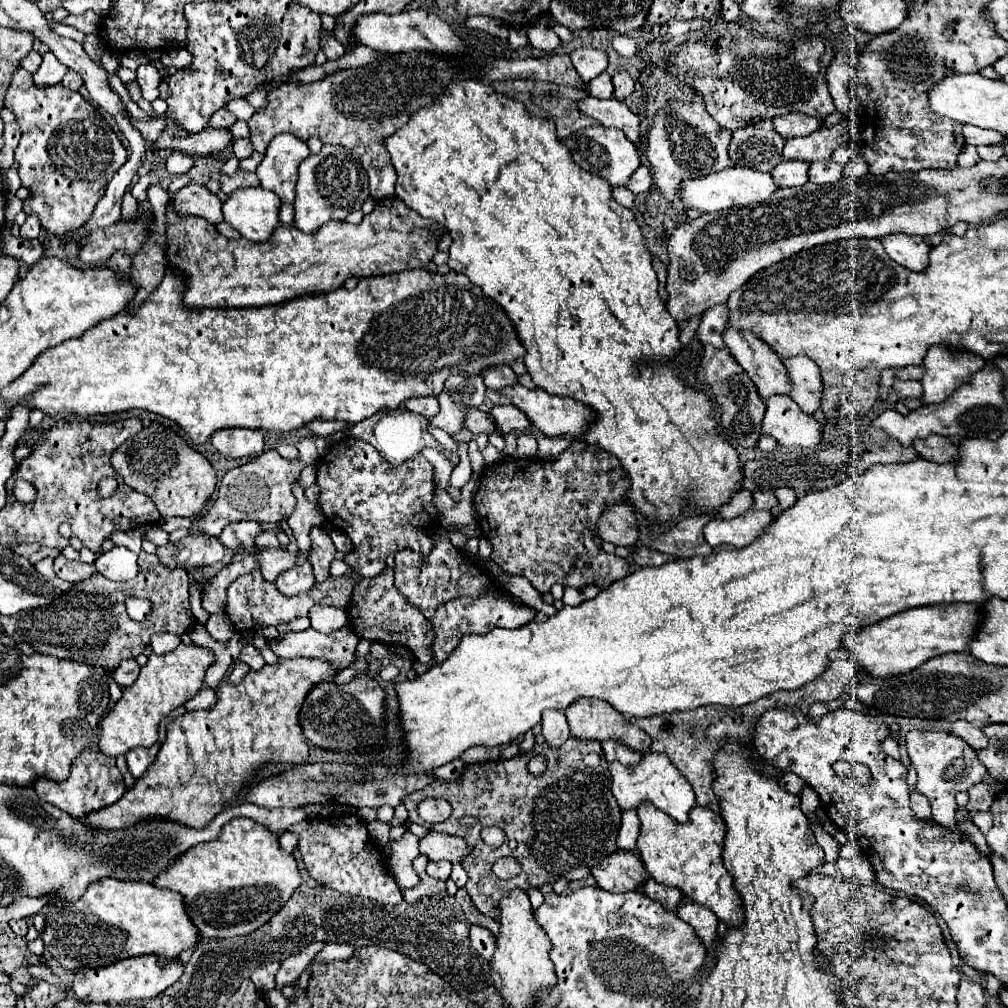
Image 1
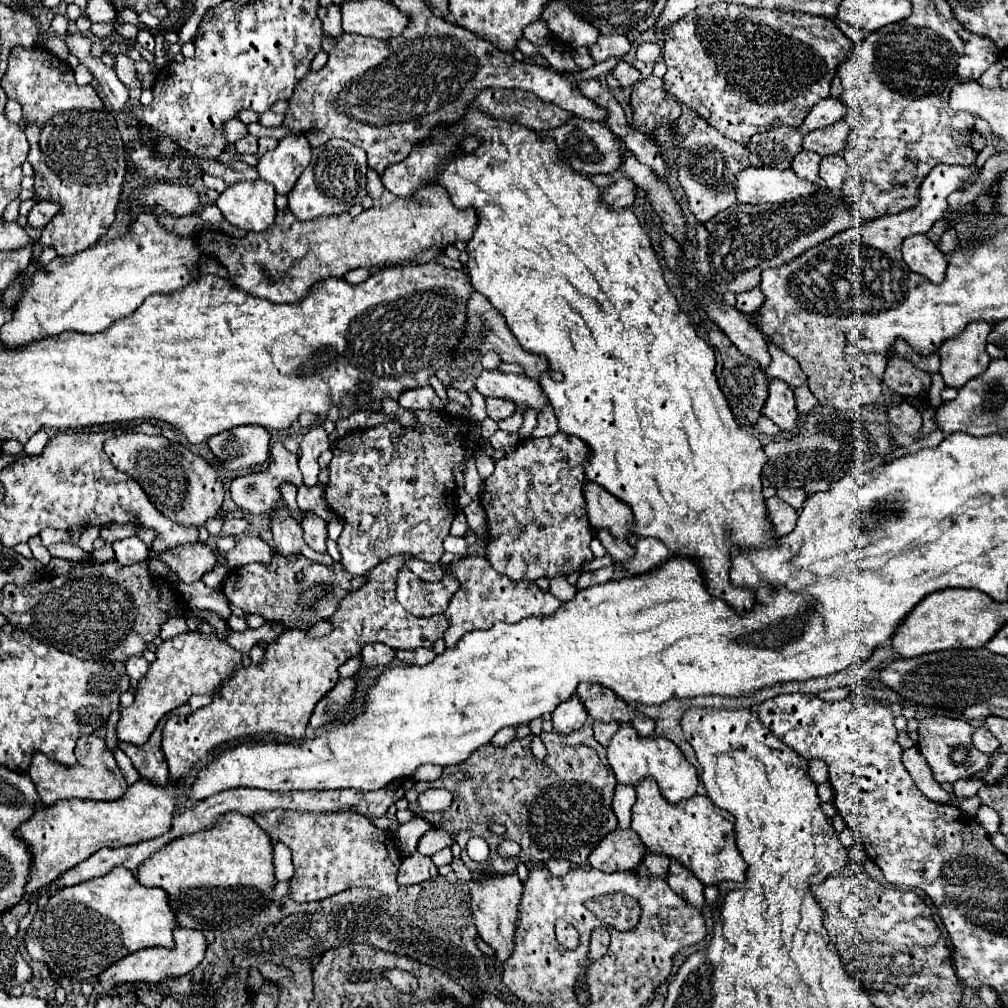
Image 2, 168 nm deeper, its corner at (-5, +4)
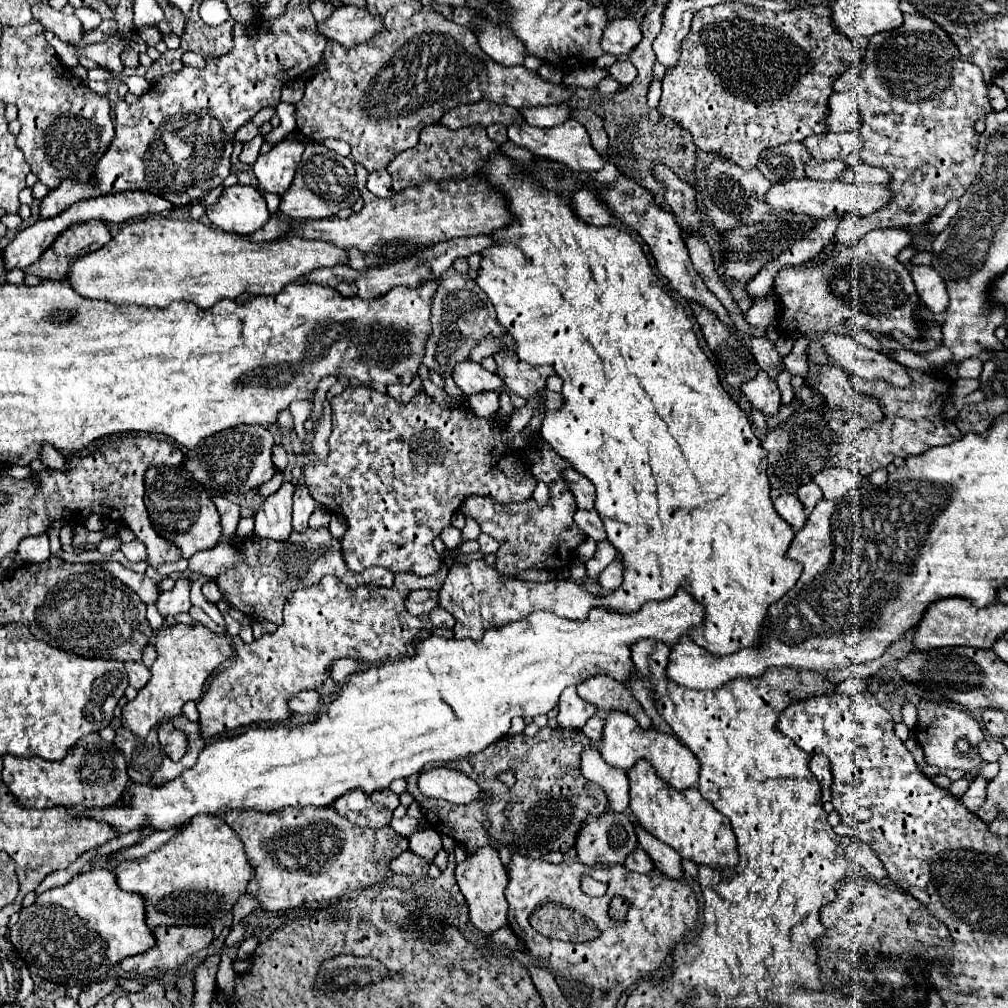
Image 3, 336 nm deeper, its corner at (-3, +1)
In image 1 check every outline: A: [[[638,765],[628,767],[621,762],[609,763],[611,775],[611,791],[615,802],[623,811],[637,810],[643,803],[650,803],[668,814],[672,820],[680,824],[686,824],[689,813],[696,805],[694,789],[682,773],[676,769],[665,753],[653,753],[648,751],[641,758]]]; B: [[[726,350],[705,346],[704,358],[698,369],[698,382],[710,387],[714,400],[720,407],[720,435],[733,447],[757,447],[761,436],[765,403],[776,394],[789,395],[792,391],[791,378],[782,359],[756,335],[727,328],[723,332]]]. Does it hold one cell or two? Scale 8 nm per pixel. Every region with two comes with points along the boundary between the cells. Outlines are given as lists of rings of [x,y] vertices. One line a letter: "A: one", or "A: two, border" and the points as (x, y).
A: one
B: two, border (726, 350), (744, 370), (755, 386), (757, 394), (765, 402)

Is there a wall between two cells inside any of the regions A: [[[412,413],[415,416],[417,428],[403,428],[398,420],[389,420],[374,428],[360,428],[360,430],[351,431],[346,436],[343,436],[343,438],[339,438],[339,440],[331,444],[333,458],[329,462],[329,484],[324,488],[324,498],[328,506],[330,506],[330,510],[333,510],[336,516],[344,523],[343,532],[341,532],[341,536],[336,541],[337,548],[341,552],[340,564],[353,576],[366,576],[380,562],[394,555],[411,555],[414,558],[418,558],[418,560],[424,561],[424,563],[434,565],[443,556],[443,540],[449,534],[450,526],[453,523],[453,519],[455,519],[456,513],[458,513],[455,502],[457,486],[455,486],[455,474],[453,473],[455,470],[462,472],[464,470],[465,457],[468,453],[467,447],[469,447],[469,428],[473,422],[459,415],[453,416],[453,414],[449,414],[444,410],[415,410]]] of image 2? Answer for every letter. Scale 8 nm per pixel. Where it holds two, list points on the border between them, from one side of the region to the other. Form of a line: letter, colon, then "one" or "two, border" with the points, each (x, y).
A: one

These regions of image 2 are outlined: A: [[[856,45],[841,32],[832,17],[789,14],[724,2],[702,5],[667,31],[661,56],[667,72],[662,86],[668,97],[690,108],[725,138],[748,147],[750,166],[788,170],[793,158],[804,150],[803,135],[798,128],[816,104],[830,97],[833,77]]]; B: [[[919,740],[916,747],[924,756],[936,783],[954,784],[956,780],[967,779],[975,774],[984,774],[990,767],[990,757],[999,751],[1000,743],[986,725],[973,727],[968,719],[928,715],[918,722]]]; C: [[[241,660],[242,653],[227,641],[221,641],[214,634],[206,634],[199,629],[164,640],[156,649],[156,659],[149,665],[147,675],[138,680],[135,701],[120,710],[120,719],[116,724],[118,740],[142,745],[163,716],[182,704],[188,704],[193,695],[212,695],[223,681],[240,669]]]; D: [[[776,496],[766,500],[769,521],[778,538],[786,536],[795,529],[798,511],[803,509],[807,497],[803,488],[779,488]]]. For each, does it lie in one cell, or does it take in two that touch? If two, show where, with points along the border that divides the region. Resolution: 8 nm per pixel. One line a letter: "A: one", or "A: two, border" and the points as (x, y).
A: two, border (797, 129), (780, 125), (776, 128), (760, 131), (748, 141), (748, 146)
B: two, border (974, 727), (971, 741), (982, 753), (989, 757)
C: one
D: two, border (776, 495), (787, 503), (798, 510)

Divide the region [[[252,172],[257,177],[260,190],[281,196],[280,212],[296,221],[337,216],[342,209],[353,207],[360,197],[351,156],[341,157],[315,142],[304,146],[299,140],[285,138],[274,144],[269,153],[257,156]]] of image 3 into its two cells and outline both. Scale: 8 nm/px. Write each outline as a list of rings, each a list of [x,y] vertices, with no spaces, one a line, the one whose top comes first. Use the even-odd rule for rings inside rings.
[[[285,138],[273,145],[269,153],[259,154],[254,172],[262,192],[283,196],[291,187],[304,152],[304,144],[299,140]]]
[[[309,142],[304,146],[291,187],[281,196],[279,210],[296,221],[337,216],[342,209],[353,207],[360,197],[355,174],[355,163],[351,156],[341,157],[323,144]]]

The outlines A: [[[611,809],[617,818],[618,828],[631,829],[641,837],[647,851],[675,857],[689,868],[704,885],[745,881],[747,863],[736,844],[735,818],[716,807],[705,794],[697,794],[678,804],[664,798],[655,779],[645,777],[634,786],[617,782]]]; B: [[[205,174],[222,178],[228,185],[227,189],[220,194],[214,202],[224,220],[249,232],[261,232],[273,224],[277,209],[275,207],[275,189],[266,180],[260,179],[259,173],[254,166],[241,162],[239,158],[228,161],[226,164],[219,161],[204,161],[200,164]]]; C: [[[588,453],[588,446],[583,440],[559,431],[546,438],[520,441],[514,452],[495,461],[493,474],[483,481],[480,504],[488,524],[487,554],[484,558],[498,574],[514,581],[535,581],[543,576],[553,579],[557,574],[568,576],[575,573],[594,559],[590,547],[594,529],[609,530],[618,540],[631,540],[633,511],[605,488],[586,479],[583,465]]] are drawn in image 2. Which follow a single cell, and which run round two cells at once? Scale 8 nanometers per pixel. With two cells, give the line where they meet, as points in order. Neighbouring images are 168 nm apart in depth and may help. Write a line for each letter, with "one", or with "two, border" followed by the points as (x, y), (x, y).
A: two, border (634, 787), (635, 800), (630, 808), (631, 826)
B: two, border (259, 179), (236, 181), (228, 186)
C: two, border (586, 479), (583, 483), (582, 495), (584, 497), (586, 517), (594, 528)

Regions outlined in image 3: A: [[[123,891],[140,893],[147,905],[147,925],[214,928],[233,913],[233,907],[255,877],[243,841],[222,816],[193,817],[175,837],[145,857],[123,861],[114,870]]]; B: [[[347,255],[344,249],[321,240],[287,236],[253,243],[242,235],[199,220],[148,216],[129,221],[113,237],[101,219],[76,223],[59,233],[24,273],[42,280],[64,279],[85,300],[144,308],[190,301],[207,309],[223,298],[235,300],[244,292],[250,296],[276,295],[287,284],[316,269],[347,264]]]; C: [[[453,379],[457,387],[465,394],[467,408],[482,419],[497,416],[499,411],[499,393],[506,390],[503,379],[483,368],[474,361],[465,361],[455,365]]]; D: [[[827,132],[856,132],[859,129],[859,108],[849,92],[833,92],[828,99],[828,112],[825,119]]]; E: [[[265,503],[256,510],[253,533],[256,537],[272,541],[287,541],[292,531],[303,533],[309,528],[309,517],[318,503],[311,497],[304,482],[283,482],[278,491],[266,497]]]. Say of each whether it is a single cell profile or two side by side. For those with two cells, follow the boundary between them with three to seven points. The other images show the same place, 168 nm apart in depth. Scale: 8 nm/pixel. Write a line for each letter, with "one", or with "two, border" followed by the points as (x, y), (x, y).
A: one
B: two, border (112, 238), (95, 250), (79, 256), (69, 266), (64, 278)
C: two, border (499, 392), (487, 390), (476, 392), (466, 397)
D: one
E: two, border (296, 483), (291, 497), (291, 526), (294, 529)

